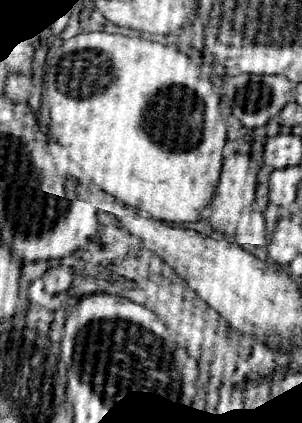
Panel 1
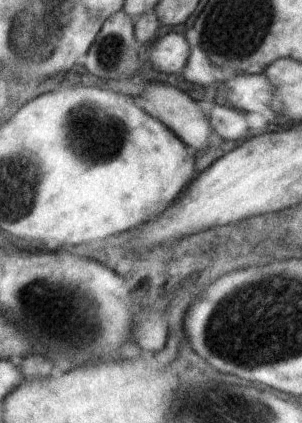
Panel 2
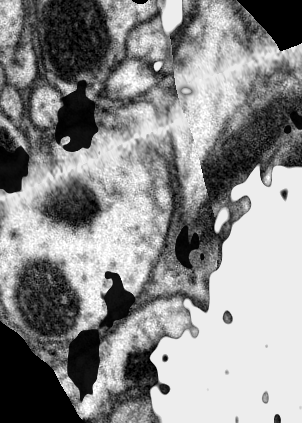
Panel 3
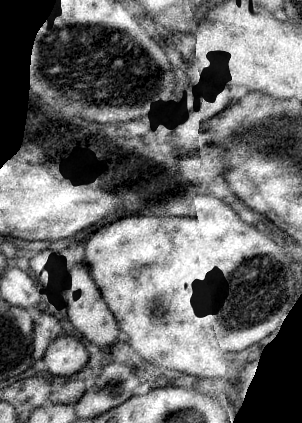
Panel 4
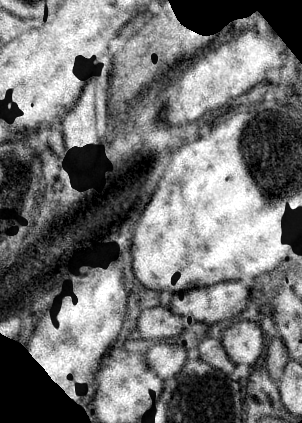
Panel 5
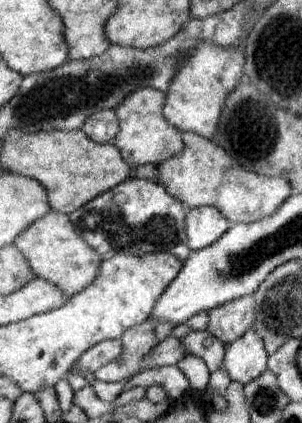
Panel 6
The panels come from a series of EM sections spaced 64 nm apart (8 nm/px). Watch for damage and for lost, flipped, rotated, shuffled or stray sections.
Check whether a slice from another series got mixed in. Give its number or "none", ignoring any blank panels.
6

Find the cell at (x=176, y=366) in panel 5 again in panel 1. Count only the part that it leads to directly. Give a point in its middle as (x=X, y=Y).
(x=289, y=242)

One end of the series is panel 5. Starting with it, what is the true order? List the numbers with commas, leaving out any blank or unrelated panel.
5, 4, 3, 2, 1

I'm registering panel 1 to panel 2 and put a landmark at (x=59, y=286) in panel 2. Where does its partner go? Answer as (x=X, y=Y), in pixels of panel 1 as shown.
(x=25, y=163)

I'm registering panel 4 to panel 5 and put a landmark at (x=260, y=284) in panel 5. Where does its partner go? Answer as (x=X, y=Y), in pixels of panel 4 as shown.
(x=127, y=352)

